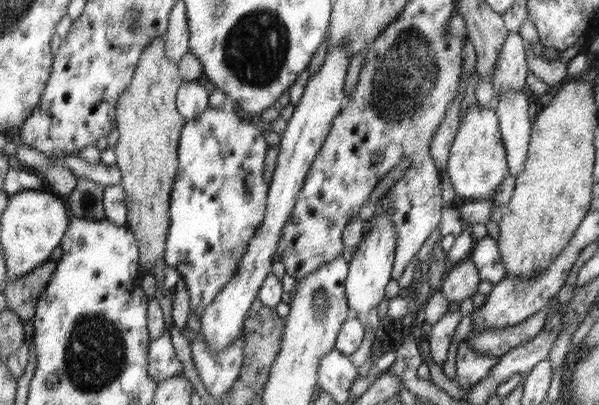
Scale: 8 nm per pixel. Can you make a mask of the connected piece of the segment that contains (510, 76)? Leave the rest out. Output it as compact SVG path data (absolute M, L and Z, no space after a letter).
M518 31L508 32L497 59L492 74L494 101L508 89L526 88L526 78L531 72L527 67L525 41Z

